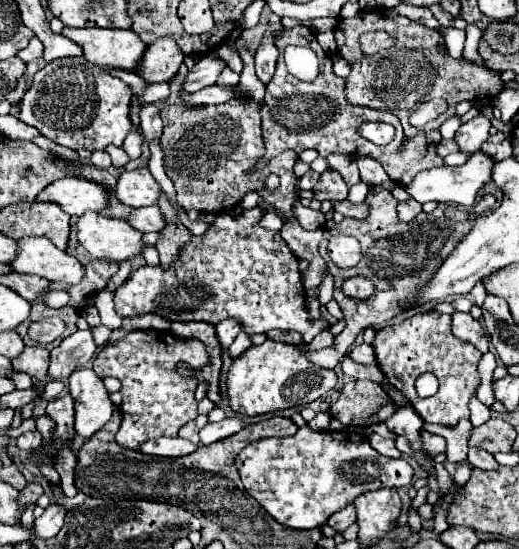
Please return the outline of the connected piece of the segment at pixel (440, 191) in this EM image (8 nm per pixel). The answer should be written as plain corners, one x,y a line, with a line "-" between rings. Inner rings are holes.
476,152
466,164
450,168
450,166
440,166
440,168
430,168
426,172
420,172
418,176
414,176
414,180
406,186
406,192
410,194
412,200
426,204
430,200
434,202
454,202
454,204
462,204
464,208
472,208
474,198
478,194
478,190
492,178
490,170
492,170
494,162
484,154
484,152

